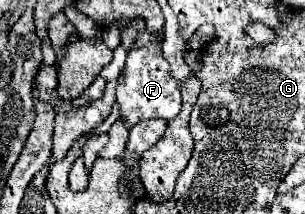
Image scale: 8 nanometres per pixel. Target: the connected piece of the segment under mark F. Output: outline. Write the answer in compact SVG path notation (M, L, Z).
M152 37L148 45L134 48L125 60L123 71L124 76L118 79L116 97L120 106L120 119L126 123L128 129L148 119L170 121L180 113L180 107L182 107L180 85L172 77L168 61L162 57L160 37Z

